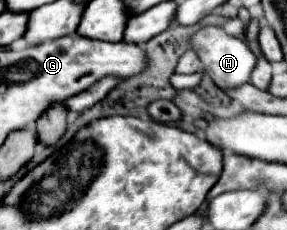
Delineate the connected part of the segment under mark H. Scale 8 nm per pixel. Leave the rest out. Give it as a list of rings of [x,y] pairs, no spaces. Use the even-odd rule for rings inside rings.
[[[206,26],[206,28],[198,30],[192,36],[190,48],[194,48],[198,52],[198,56],[202,60],[202,68],[214,80],[214,84],[218,88],[224,88],[224,90],[232,90],[232,88],[238,88],[242,84],[248,84],[250,74],[258,64],[256,54],[242,40],[236,40],[234,36],[226,34],[222,28],[216,28],[216,26]]]

